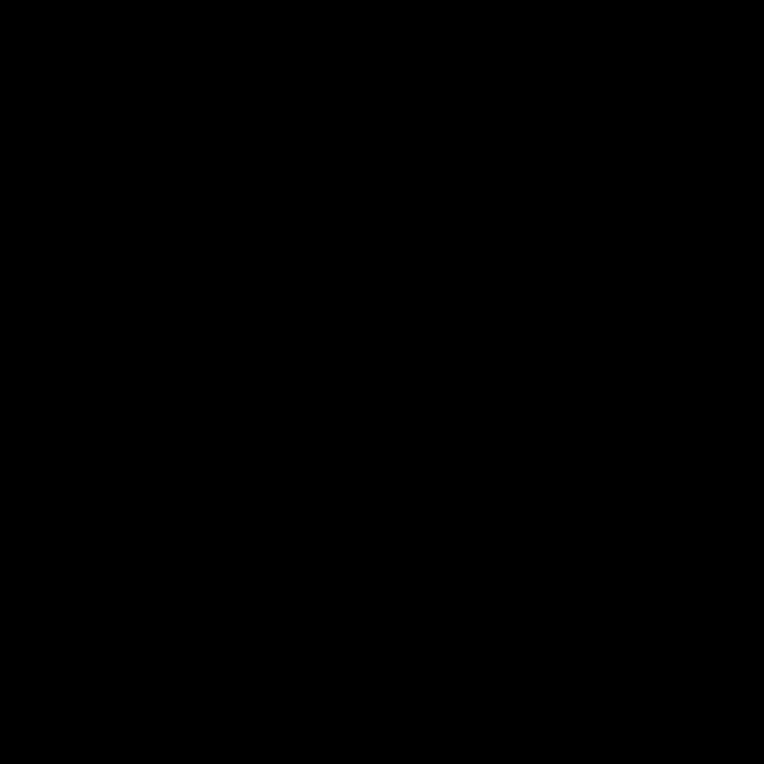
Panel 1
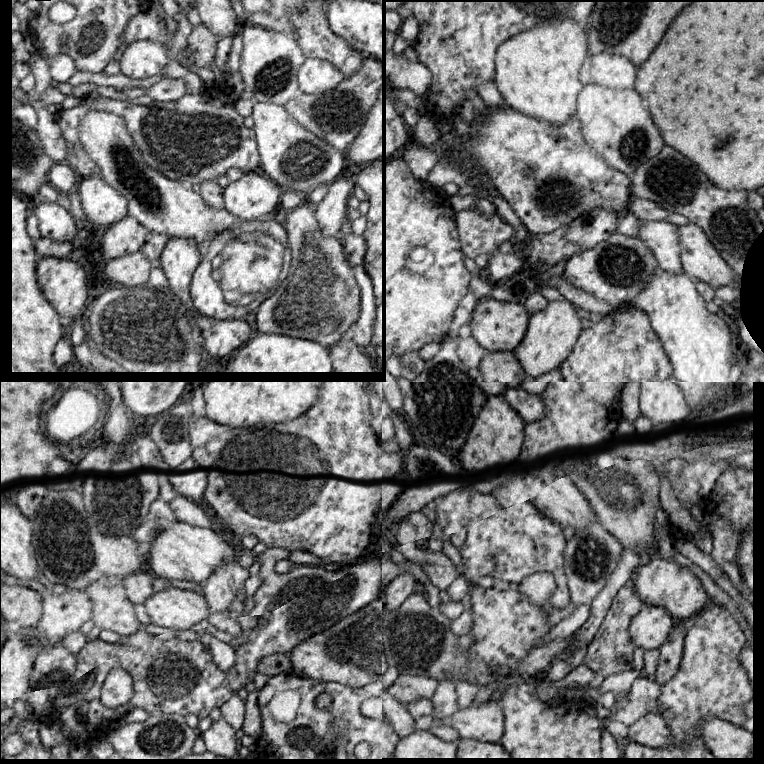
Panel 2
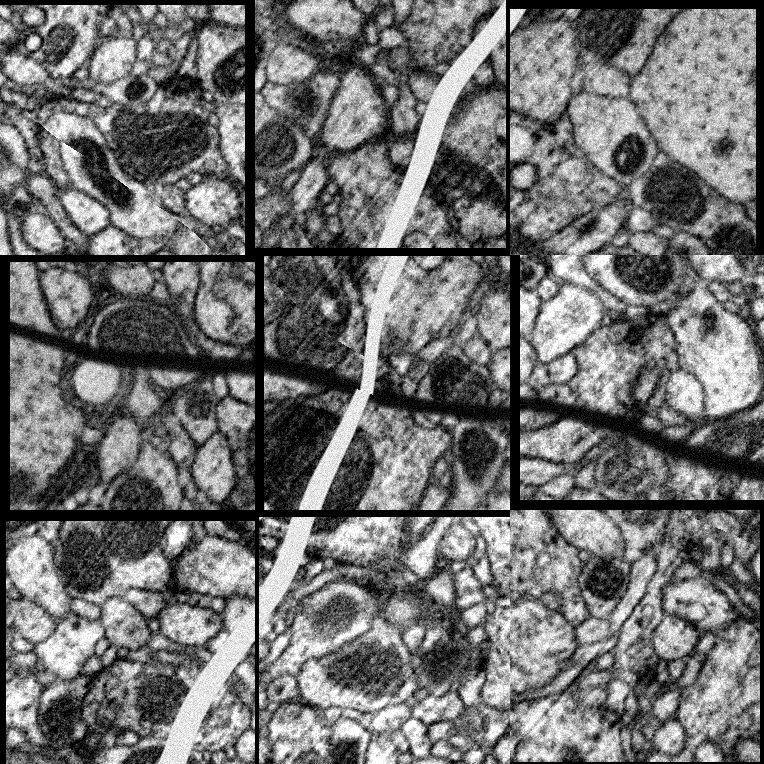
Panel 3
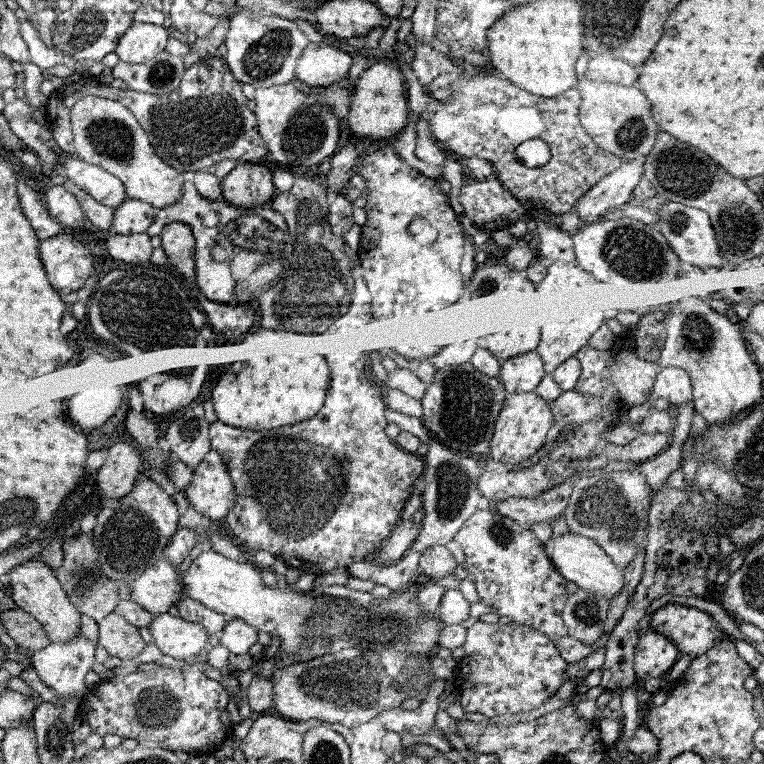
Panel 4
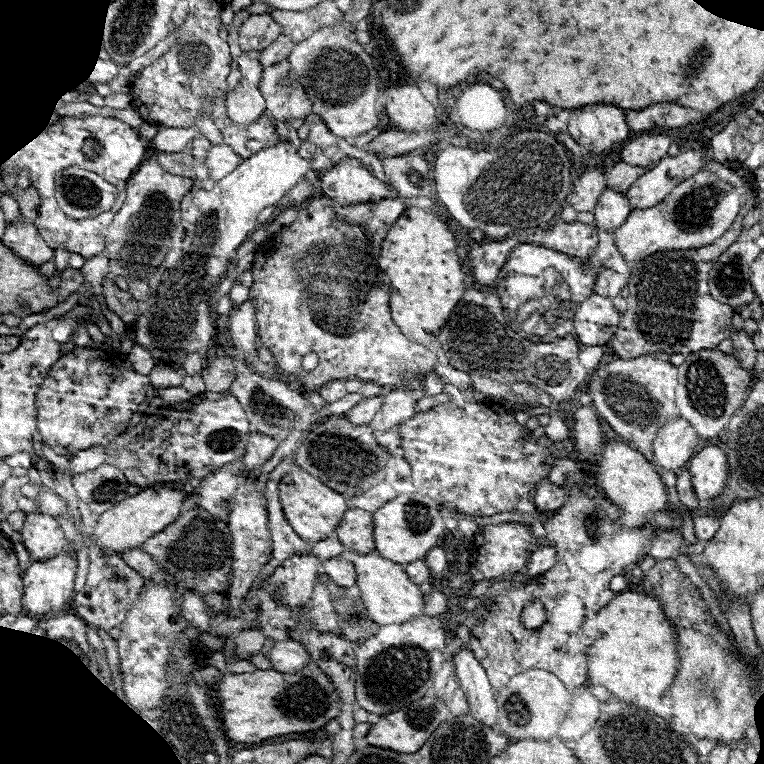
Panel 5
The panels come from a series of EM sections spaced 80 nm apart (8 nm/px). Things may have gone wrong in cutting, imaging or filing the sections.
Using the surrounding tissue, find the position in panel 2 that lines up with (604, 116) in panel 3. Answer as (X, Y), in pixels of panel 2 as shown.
(607, 111)

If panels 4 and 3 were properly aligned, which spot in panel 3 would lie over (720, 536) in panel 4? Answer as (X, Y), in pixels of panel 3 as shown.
(733, 490)

